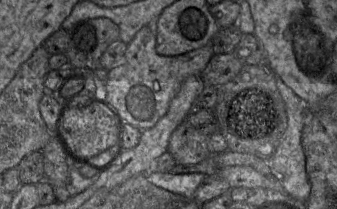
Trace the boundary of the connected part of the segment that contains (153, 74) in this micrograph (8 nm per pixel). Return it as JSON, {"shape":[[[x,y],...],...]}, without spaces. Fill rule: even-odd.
{"shape":[[[155,24],[142,27],[127,44],[123,61],[108,71],[104,85],[104,99],[110,103],[125,121],[140,131],[153,127],[163,117],[181,84],[189,76],[199,76],[213,55],[211,41],[198,49],[177,56],[162,56],[156,53]]]}

